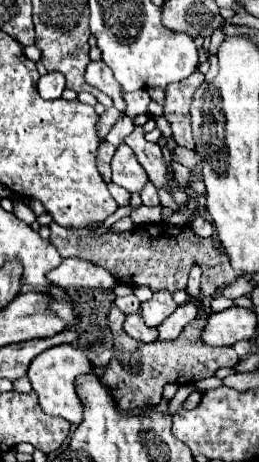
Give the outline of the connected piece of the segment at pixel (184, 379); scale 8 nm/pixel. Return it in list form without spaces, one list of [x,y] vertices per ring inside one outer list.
[[[111,305],[109,311],[109,329],[113,333],[113,351],[115,357],[111,363],[105,367],[105,377],[103,383],[115,389],[117,403],[121,409],[131,409],[131,407],[141,407],[145,403],[157,405],[161,401],[163,387],[167,383],[179,383],[179,385],[191,385],[197,379],[211,377],[219,367],[233,367],[239,363],[237,353],[231,347],[209,347],[207,343],[201,341],[199,333],[205,325],[205,319],[191,321],[177,339],[173,341],[155,341],[151,345],[141,343],[133,337],[129,337],[123,329],[125,315]]]

